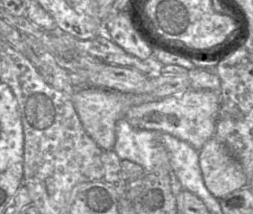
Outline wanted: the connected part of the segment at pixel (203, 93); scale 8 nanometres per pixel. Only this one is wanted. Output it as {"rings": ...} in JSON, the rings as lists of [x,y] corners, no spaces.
{"rings":[[[187,89],[184,92],[154,102],[133,106],[127,110],[124,119],[138,129],[168,133],[200,150],[214,137],[220,109],[220,96],[211,90]]]}

